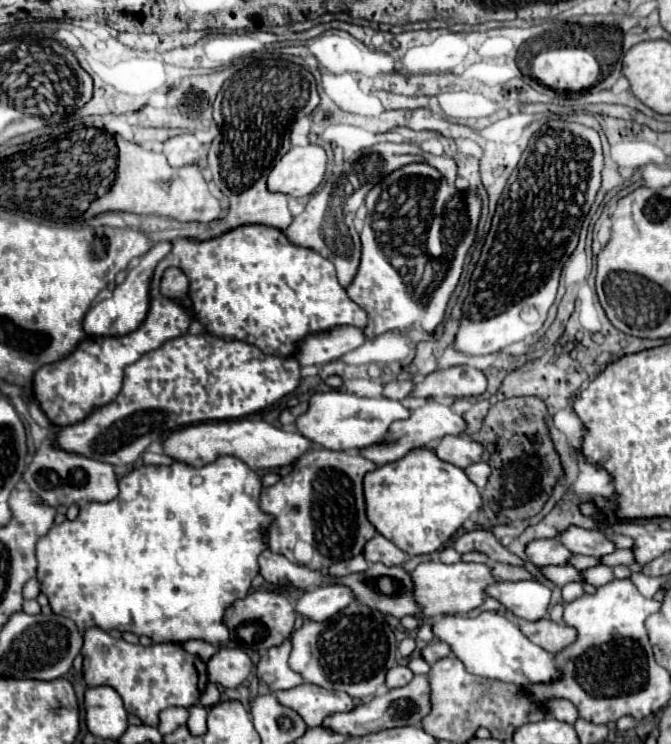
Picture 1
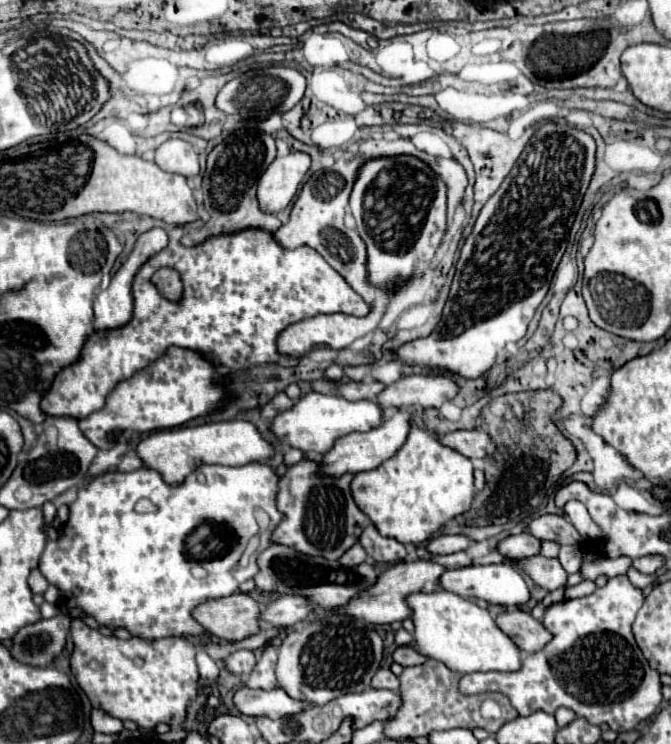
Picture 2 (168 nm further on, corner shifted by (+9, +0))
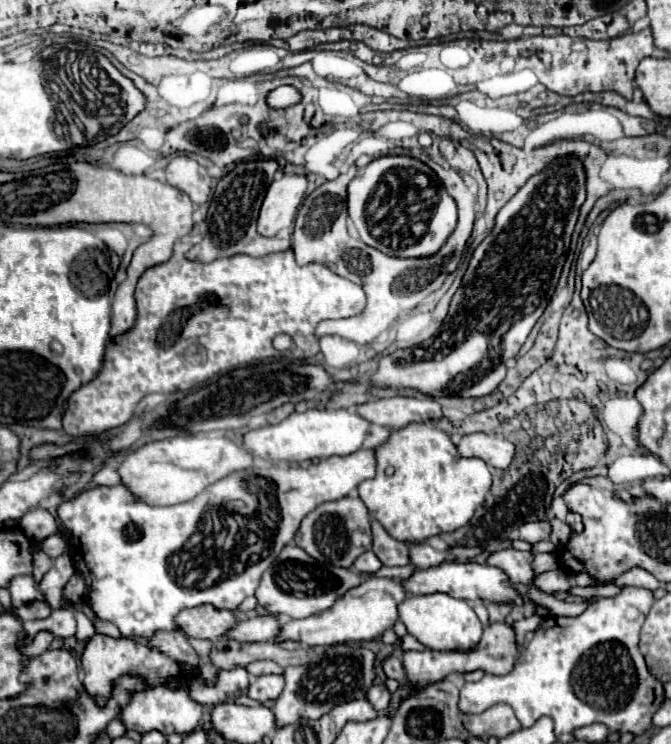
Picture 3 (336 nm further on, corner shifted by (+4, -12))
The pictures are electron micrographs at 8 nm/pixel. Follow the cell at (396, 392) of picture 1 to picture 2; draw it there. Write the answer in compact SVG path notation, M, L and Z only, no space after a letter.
M344 382L338 386L340 396L346 400L374 400L378 392L384 390L382 382Z

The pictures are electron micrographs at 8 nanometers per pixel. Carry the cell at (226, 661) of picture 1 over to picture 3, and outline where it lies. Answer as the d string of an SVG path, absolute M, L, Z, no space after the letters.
M257 660L247 666L247 672L253 676L263 676L263 674L283 674L283 668L277 666L271 660Z

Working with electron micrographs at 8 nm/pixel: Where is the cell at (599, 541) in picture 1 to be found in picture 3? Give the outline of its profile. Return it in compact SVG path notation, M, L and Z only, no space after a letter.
M529 522L521 526L521 540L537 544L541 540L547 540L551 534L551 524L549 522Z

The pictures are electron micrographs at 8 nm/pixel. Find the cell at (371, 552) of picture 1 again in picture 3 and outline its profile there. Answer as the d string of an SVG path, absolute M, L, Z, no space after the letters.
M373 520L371 526L373 526L373 552L383 566L405 566L411 562L409 546L405 542L393 540L377 520Z

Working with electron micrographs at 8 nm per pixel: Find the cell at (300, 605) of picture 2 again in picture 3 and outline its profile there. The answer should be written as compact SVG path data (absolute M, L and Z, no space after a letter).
M265 614L239 622L237 628L229 632L229 638L245 642L273 642L279 636L279 630L281 630L279 618L273 614Z

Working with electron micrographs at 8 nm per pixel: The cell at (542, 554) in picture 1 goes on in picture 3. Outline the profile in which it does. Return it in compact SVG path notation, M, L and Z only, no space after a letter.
M507 548L507 550L493 552L487 558L487 564L501 568L509 576L509 580L513 580L513 584L519 584L519 582L525 584L525 582L533 580L531 560L533 560L531 552L521 552L521 550L515 550L515 548Z

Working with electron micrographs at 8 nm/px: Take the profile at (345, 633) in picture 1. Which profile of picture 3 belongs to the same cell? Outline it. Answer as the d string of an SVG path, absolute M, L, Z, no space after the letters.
M345 642L317 652L307 664L287 666L283 676L285 688L273 706L279 726L293 724L301 718L321 718L343 702L365 698L375 680L375 654L361 644Z

